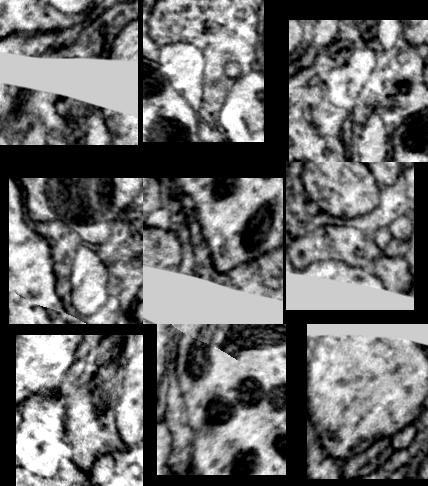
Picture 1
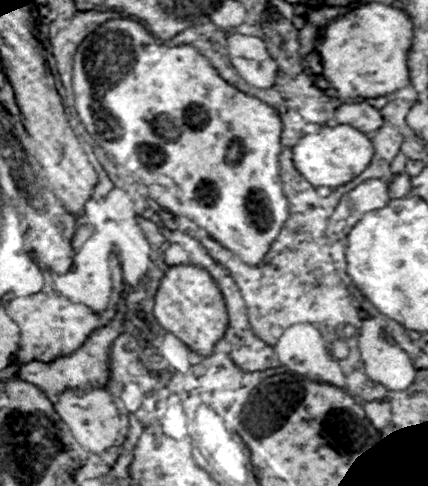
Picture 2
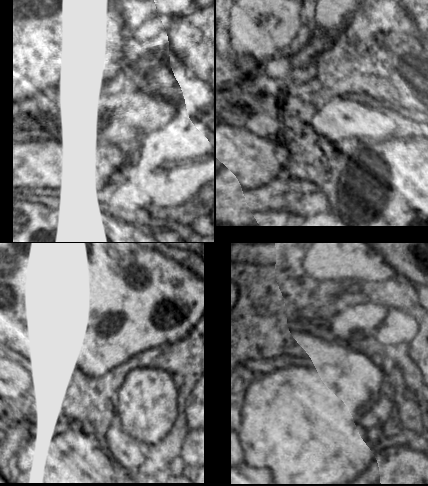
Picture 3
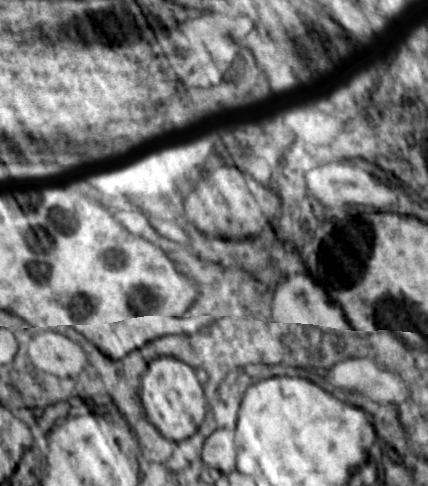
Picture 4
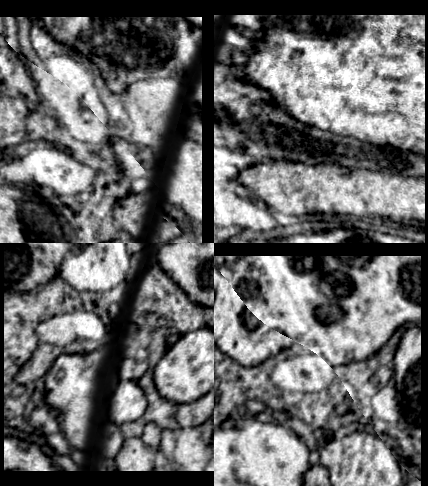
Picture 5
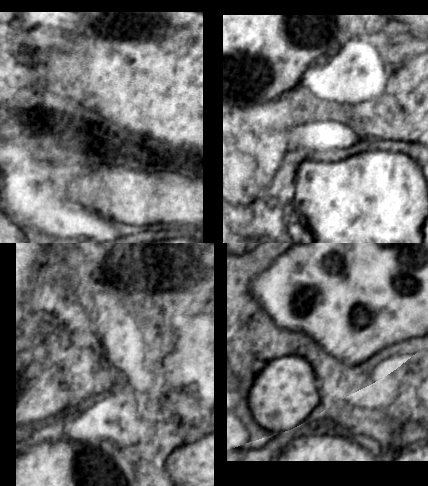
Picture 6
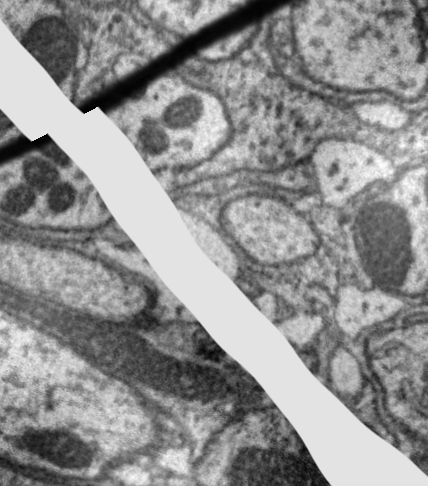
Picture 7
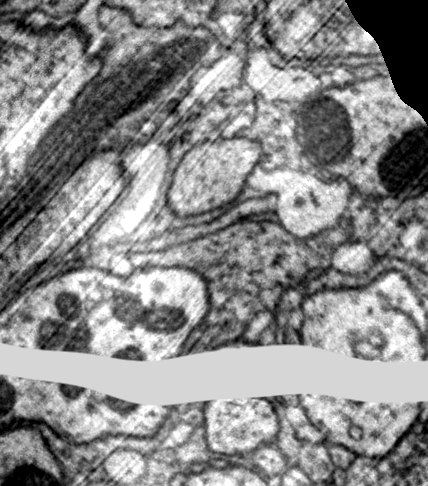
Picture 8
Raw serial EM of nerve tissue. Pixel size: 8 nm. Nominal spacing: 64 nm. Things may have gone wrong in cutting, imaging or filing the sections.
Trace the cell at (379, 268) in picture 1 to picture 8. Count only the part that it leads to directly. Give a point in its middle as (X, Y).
(342, 458)

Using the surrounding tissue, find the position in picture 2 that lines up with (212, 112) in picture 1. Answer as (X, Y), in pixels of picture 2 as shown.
(357, 379)

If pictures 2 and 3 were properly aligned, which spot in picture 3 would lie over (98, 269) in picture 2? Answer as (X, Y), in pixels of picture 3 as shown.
(172, 146)

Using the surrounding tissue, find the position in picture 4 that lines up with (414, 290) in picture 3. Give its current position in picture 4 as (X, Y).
(408, 349)

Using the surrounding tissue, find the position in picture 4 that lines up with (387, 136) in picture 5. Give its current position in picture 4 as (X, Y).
(31, 129)

